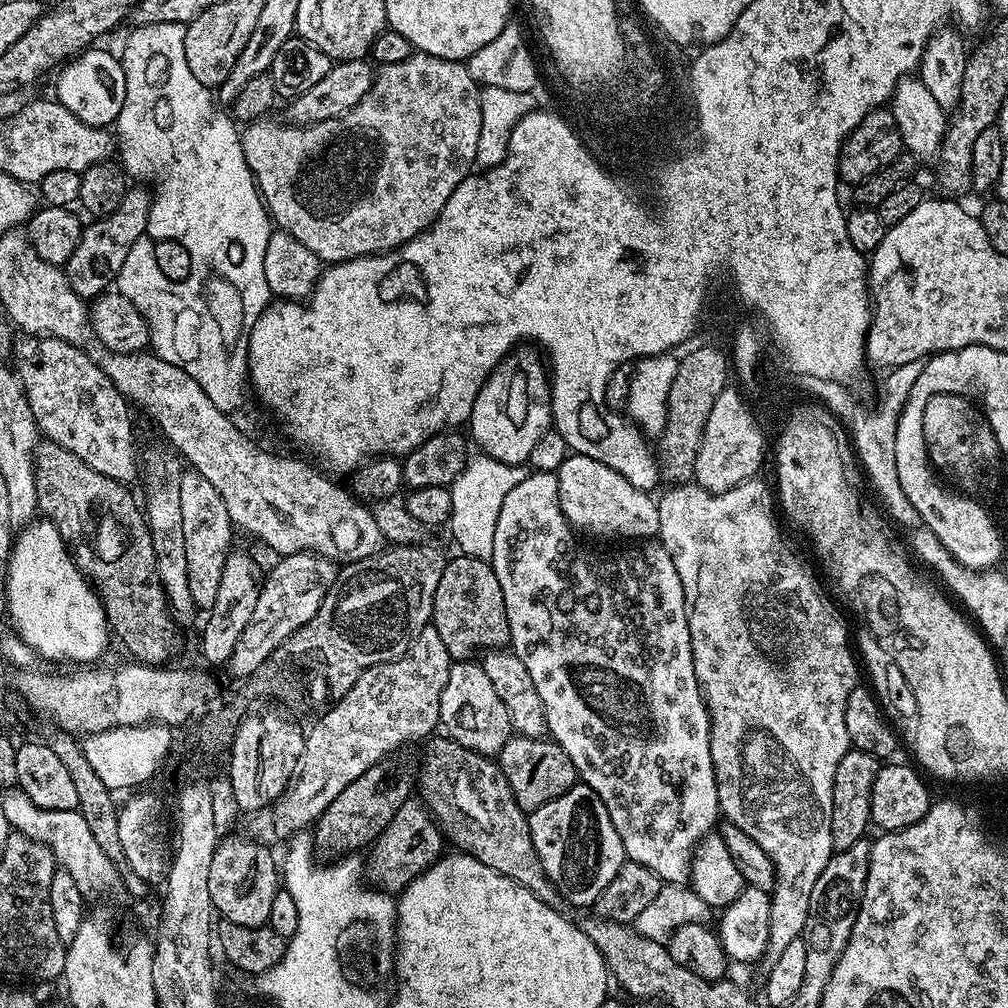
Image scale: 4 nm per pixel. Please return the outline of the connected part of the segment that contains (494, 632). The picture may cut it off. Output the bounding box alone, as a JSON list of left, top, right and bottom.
[430,554,510,662]

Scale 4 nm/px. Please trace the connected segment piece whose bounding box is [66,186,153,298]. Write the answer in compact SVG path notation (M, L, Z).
M129 187L128 192L118 202L114 214L93 219L92 224L85 223L80 233L78 246L70 254L66 265L66 275L72 290L85 298L95 298L111 289L116 283L116 275L130 254L130 246L138 242L148 231L148 215L152 205L153 193L144 188Z

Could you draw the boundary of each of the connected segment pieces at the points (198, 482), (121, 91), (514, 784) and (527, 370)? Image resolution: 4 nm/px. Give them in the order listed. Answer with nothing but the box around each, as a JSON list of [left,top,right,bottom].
[[180,470,234,610],[54,47,126,128],[498,734,578,814],[470,347,552,466]]

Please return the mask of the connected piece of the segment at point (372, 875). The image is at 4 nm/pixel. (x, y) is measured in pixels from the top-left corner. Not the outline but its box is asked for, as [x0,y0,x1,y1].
[366,798,445,894]

